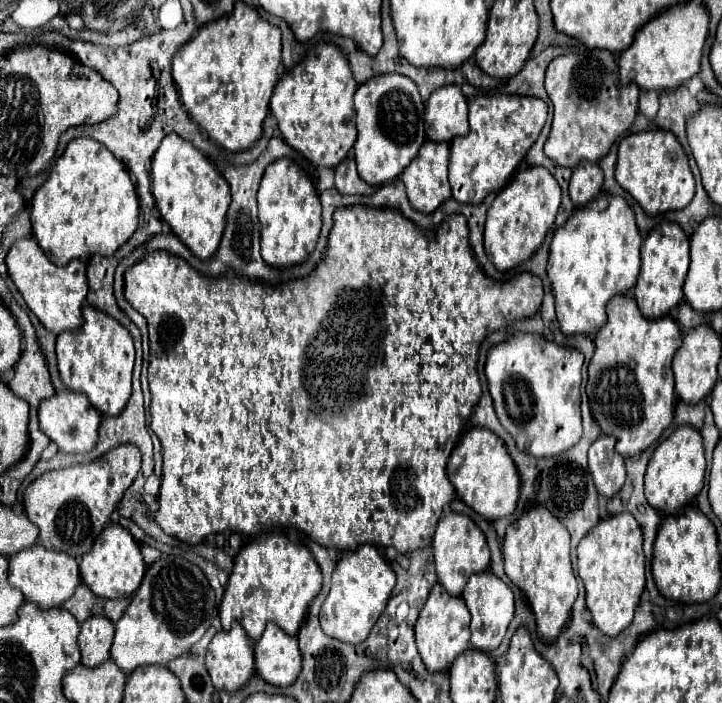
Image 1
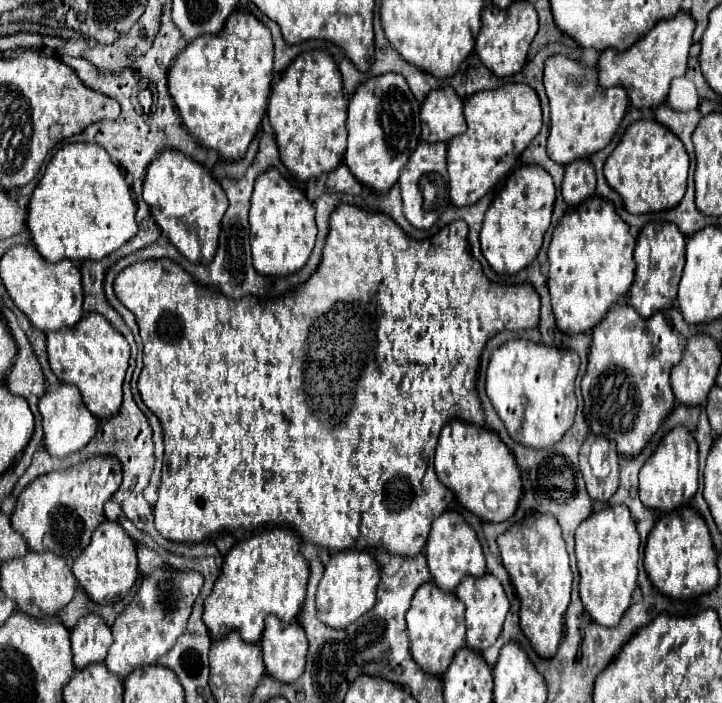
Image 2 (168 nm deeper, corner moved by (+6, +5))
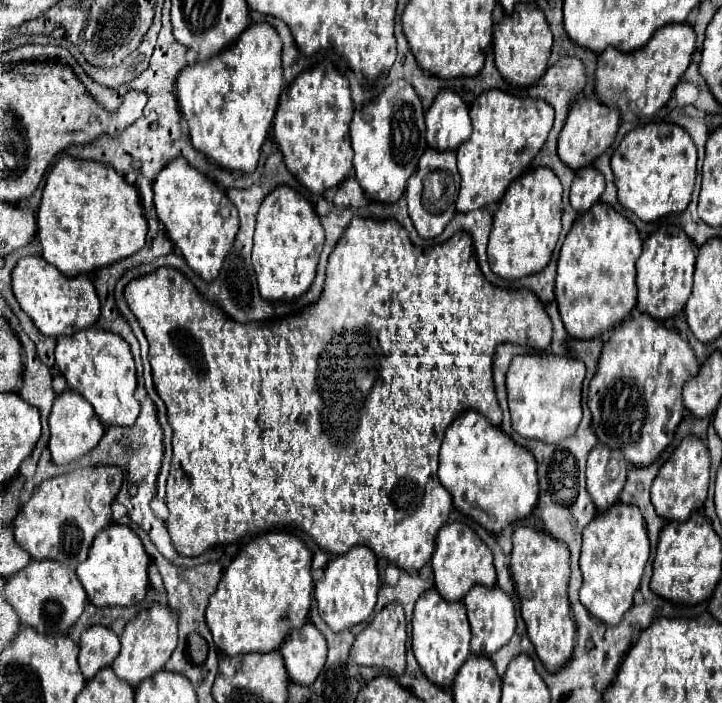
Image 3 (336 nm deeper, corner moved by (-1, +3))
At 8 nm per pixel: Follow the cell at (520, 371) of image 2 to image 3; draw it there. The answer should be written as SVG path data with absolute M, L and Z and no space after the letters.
M527 354L513 358L507 370L507 398L515 430L525 438L543 442L559 442L575 434L581 410L581 384L585 380L585 364L567 356Z

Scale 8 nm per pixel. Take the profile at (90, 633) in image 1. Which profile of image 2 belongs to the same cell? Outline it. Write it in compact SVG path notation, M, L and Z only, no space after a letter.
M88 614L72 628L72 652L74 666L84 668L92 662L102 662L112 644L112 634L102 616Z

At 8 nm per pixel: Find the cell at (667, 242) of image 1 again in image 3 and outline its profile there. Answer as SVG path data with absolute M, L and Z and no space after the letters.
M663 226L655 234L651 234L649 240L643 244L643 252L637 260L635 284L639 292L639 312L645 312L655 320L665 320L681 312L691 294L695 258L697 248L679 226Z

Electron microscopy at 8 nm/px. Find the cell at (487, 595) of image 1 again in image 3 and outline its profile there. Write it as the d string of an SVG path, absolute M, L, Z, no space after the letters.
M481 586L471 588L465 596L465 606L467 606L467 618L471 624L471 652L473 654L483 654L491 656L495 650L503 648L511 636L515 634L517 618L515 618L515 606L509 594L505 594L499 586L491 590L483 590Z

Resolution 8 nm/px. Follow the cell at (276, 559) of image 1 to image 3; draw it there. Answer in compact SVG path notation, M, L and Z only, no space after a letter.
M284 531L254 537L224 569L205 610L217 650L225 656L279 650L289 632L307 622L313 598L309 570L309 548L301 538Z

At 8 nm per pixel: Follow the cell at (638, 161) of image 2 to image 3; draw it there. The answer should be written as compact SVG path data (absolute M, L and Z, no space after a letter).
M649 122L641 128L631 130L621 140L611 158L617 198L621 206L635 212L645 222L683 212L691 200L697 176L695 162L697 148L685 128L671 122Z

